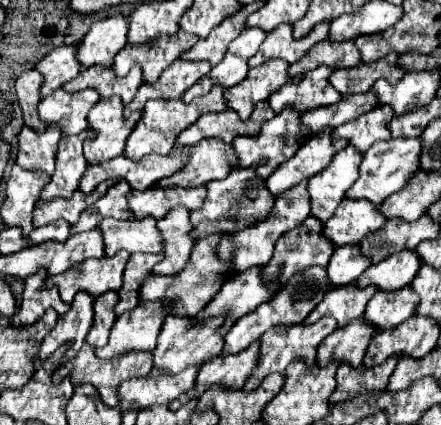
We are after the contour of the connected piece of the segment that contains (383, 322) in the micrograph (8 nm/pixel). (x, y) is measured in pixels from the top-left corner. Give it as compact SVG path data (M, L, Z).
M402 287L400 291L378 291L366 305L364 319L368 319L378 331L394 329L402 321L416 313L416 293L412 287Z

